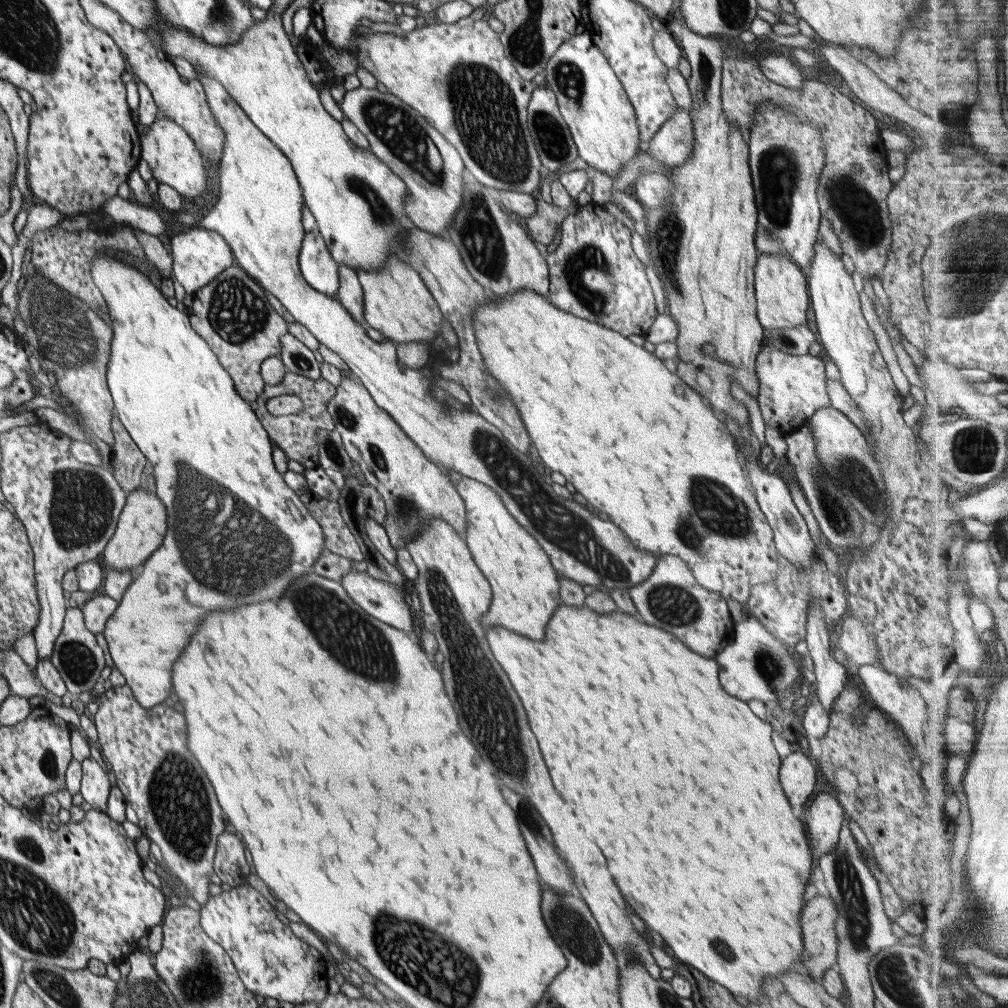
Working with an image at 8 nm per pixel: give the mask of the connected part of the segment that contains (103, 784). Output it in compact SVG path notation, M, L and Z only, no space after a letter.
M92 757L86 758L81 764L83 775L79 792L92 809L106 812L111 791L108 772Z

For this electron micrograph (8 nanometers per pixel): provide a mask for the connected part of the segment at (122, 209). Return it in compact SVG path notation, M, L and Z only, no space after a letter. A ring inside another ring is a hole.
M118 195L106 202L101 212L107 212L115 221L139 228L152 236L160 237L166 232L166 224L155 209L129 202Z

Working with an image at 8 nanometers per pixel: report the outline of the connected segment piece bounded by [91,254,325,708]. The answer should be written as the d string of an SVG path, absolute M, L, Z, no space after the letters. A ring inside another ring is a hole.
M99 254L96 258L93 258L91 275L92 282L96 284L96 288L100 289L104 300L107 302L109 311L107 312L108 316L105 318L113 328L111 355L107 364L107 383L110 394L113 396L115 413L117 414L117 419L121 420L122 426L129 432L132 440L138 445L138 448L152 462L154 468L153 477L156 482L155 492L158 499L167 509L168 514L167 533L162 545L143 564L142 574L138 575L126 589L118 608L114 611L114 615L108 619L103 633L108 643L112 660L125 676L127 685L133 690L136 700L143 707L152 708L160 703L169 703L168 696L174 691L173 676L171 675L174 663L188 646L189 640L196 633L196 628L202 622L202 618L206 618L208 612L236 608L238 604L250 604L250 602L260 602L260 600L279 600L280 596L284 594L284 590L288 590L290 584L295 582L299 576L313 572L313 564L322 555L325 534L320 524L310 516L306 506L300 502L294 490L286 485L283 474L278 472L274 464L272 454L274 444L270 440L269 434L261 425L255 411L238 394L232 377L220 364L214 351L192 328L189 315L170 305L167 298L161 293L160 288L156 288L152 284L144 268L133 263L130 259Z

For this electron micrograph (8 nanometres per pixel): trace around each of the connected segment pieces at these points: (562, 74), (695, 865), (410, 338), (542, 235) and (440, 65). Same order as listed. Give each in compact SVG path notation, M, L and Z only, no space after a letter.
M589 30L560 45L560 49L552 55L544 67L541 79L546 81L546 87L554 91L562 118L569 126L578 155L584 162L595 170L606 172L609 176L617 176L625 164L640 154L640 129L637 125L636 111L610 63L592 43Z
M562 602L546 626L544 640L532 640L504 627L491 627L485 633L491 651L512 680L512 686L528 712L530 728L540 742L554 786L572 804L584 830L590 832L602 848L624 900L646 926L660 933L683 964L726 987L732 995L744 995L750 1003L757 1003L760 985L767 976L778 978L803 960L800 912L804 906L806 882L811 878L816 861L805 824L792 812L792 805L780 782L778 773L782 761L773 743L772 726L764 717L754 713L747 702L730 696L722 688L715 658L692 652L673 634L644 623L638 616L622 613L615 607L602 613L585 604L570 606Z
M395 253L389 254L387 263L380 270L367 272L357 268L360 286L364 289L364 318L374 330L381 332L391 342L432 342L438 338L443 326L442 311L436 299L426 288L421 276Z
M540 198L537 201L536 212L527 217L526 228L531 239L548 246L554 242L556 230L560 228L564 219L574 213L579 205L571 206L570 208L560 208L554 203L548 203Z
M471 17L462 18L454 24L432 24L422 28L414 28L414 31L405 33L405 36L397 37L392 34L362 34L360 37L360 45L356 51L356 58L359 62L358 66L365 68L368 72L374 75L378 81L379 87L385 89L388 93L393 94L396 98L403 100L408 106L417 110L427 121L430 126L433 126L447 142L450 142L460 154L462 160L466 164L466 168L476 176L478 183L489 187L491 190L513 190L514 192L526 192L532 194L534 190L539 188L542 184L540 181L540 168L542 163L540 155L532 142L531 132L529 131L528 118L528 105L537 87L535 81L524 80L520 78L520 74L516 72L516 68L512 66L511 60L504 54L504 48L499 43L499 34L488 25L486 20L474 20Z

